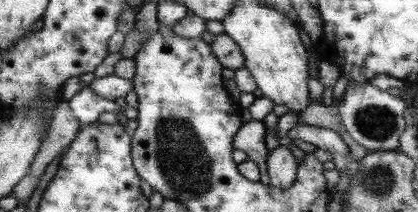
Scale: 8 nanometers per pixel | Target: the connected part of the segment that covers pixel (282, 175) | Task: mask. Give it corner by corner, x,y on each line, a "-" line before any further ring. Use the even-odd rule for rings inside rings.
278,146
267,155
267,172
270,185
284,190
298,179
299,162
287,146

